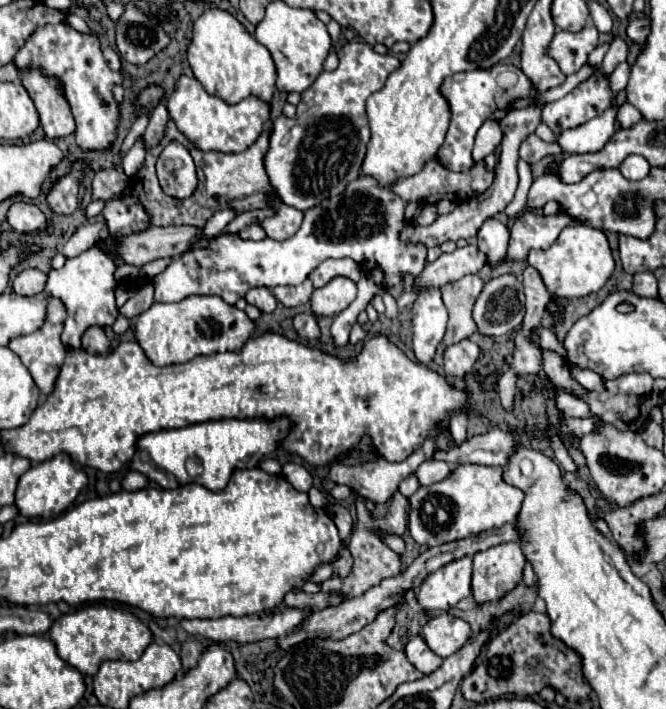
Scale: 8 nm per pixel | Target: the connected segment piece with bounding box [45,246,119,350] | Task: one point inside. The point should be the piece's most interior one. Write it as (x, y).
(86, 285)

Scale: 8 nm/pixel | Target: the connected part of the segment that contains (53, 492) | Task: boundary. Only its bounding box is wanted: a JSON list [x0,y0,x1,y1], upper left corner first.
[15,452,87,518]

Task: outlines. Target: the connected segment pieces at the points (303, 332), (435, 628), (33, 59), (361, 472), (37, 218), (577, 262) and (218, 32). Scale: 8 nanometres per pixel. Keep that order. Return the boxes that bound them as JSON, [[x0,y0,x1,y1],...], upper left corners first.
[[293,312,319,340],[423,612,471,658],[15,24,123,150],[329,440,433,504],[7,202,47,232],[527,224,615,298],[187,8,275,104]]

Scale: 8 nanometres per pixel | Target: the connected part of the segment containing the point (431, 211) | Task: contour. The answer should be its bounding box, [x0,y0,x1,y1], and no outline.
[417,204,437,226]

